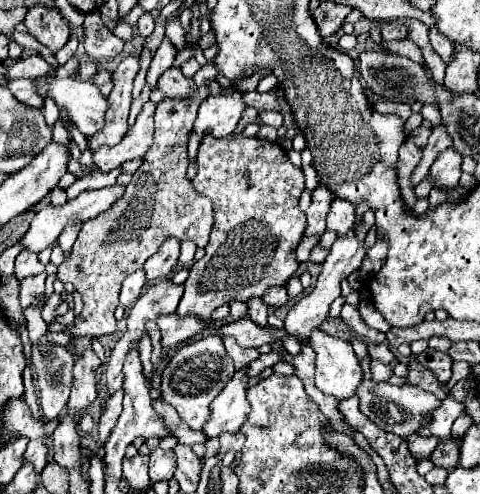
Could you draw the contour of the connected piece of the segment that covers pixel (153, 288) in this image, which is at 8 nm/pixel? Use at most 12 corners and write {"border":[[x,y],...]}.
{"border":[[149,284],[127,316],[111,352],[109,394],[123,386],[123,360],[147,334],[145,322],[175,314],[183,284]]}

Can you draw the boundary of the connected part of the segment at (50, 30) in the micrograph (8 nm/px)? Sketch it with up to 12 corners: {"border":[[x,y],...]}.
{"border":[[29,8],[27,32],[53,54],[71,34],[57,8]]}

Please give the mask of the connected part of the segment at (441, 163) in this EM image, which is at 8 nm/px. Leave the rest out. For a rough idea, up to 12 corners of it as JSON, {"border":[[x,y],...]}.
{"border":[[443,150],[429,170],[433,188],[457,188],[461,156]]}

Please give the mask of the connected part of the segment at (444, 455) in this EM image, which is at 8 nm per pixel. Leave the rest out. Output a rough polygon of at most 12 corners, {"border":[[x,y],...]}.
{"border":[[455,438],[441,440],[431,460],[435,466],[453,470],[459,460]]}

